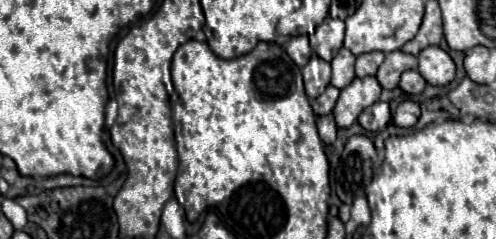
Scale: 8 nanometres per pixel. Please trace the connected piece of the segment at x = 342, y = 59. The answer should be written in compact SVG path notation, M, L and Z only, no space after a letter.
M344 47L332 59L332 85L336 89L344 89L354 81L354 61L356 57Z

